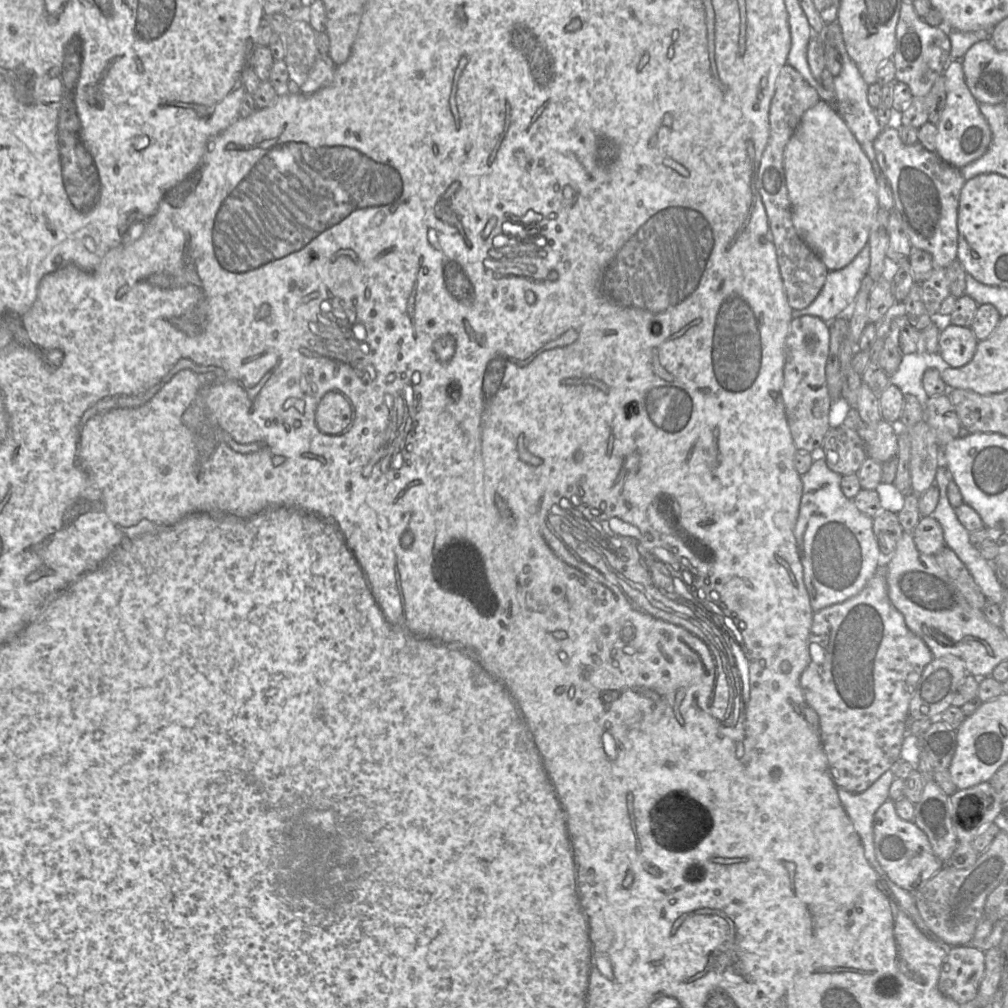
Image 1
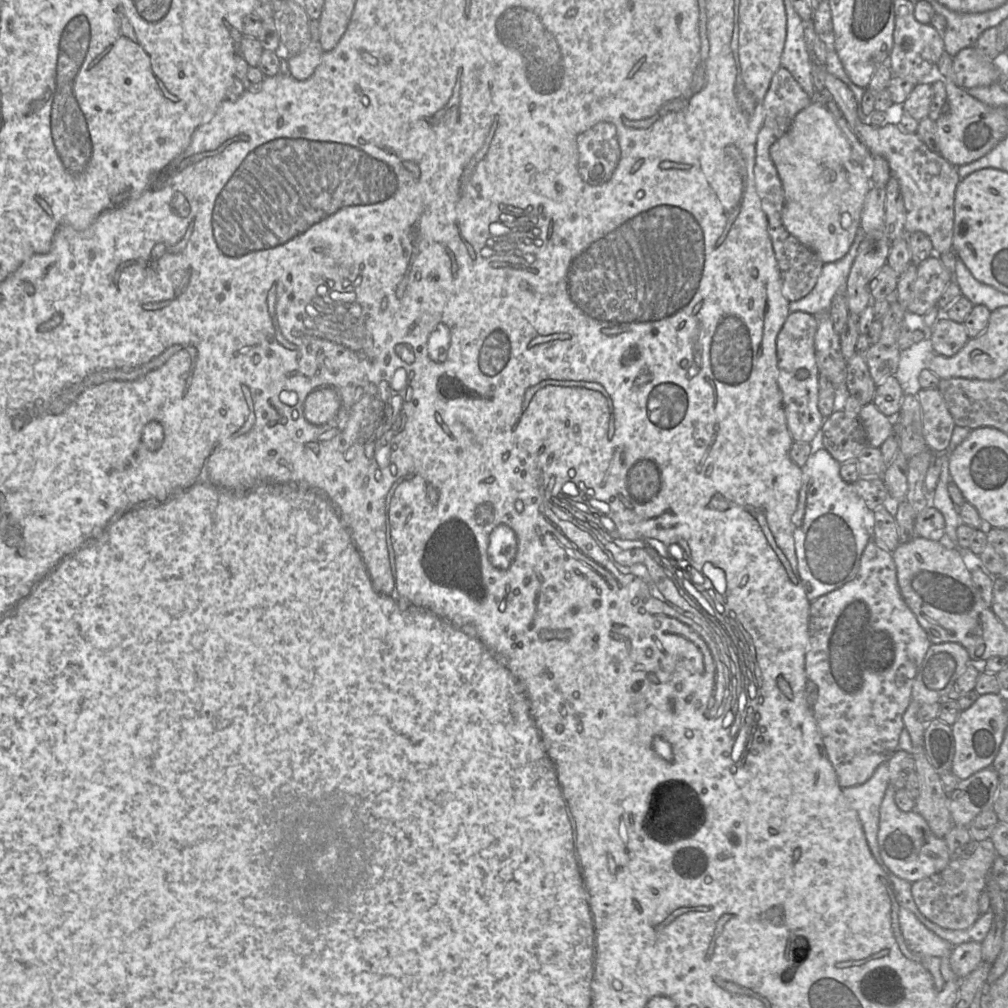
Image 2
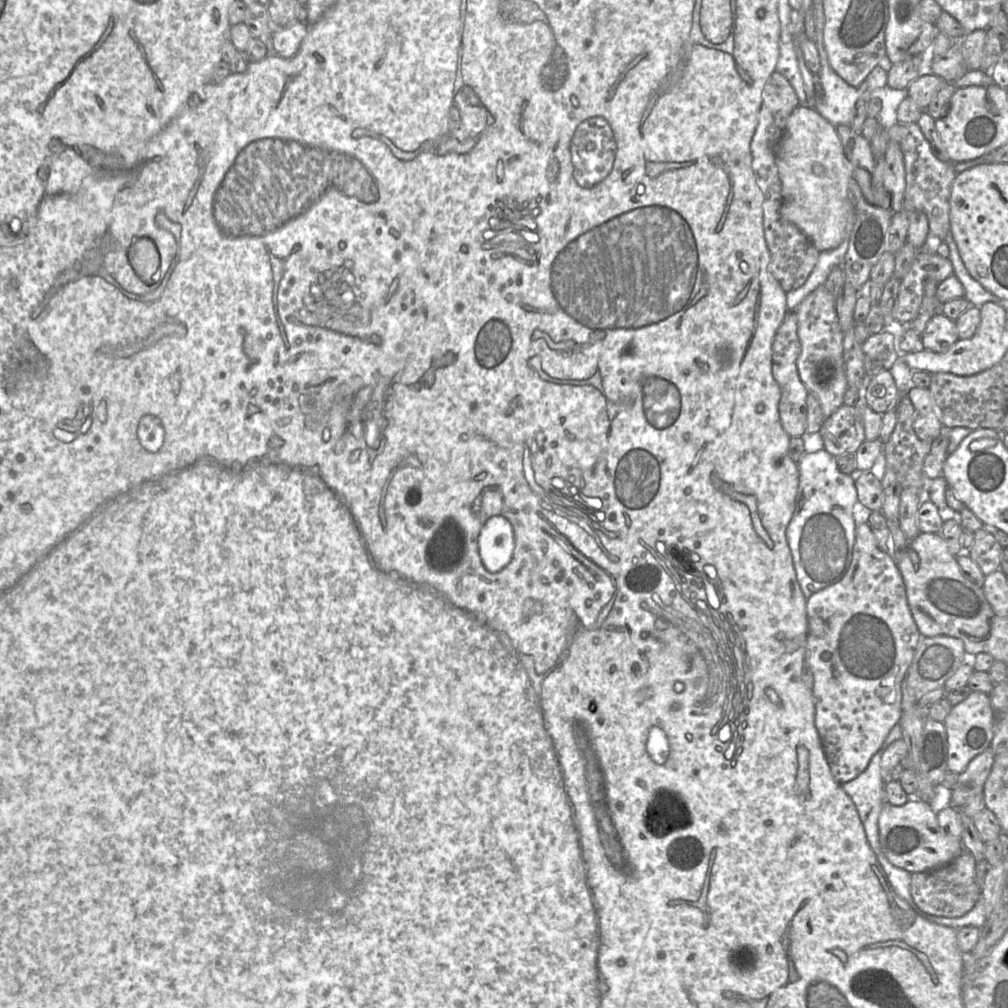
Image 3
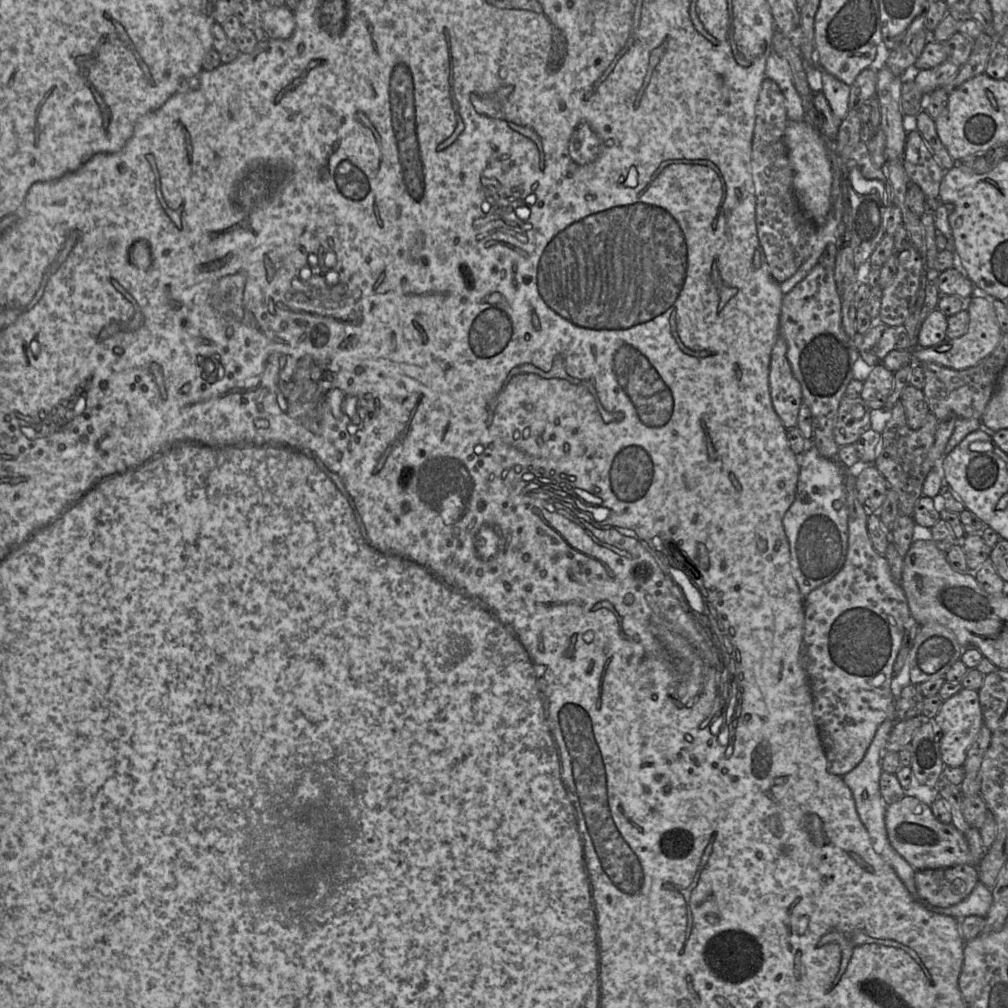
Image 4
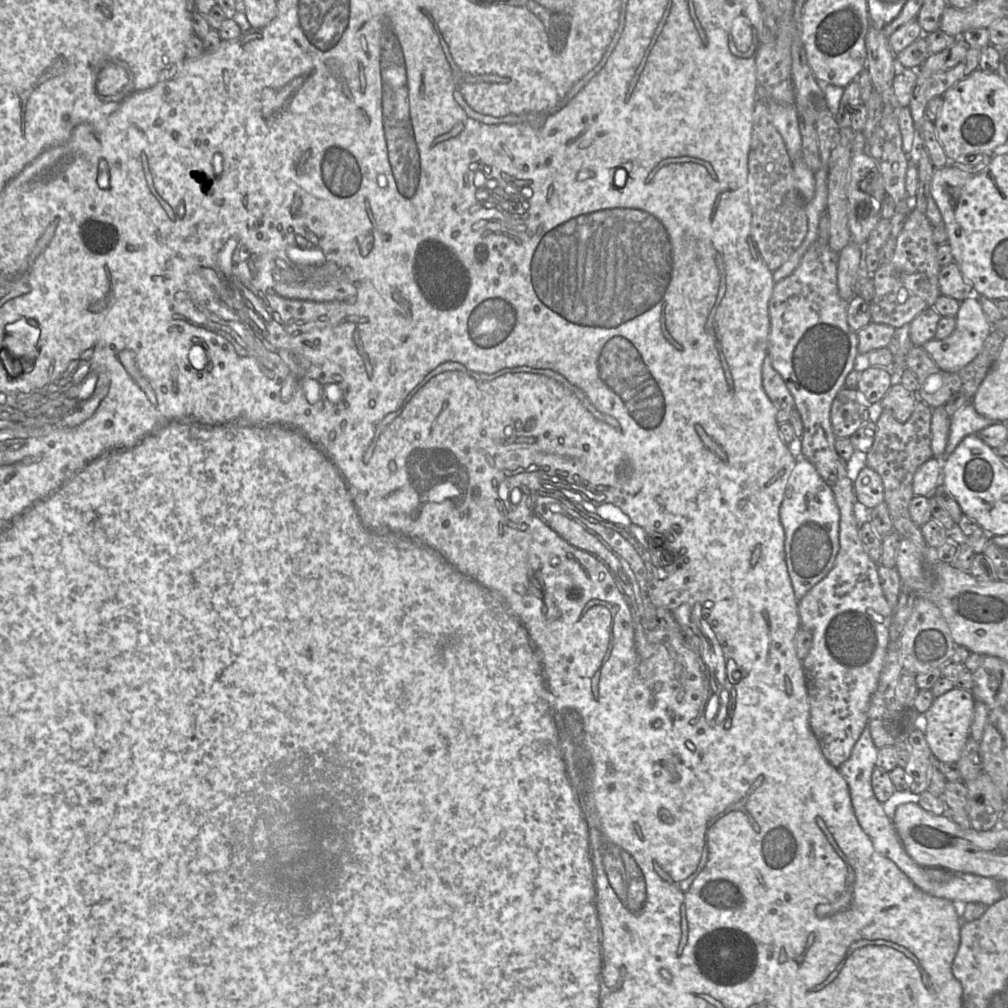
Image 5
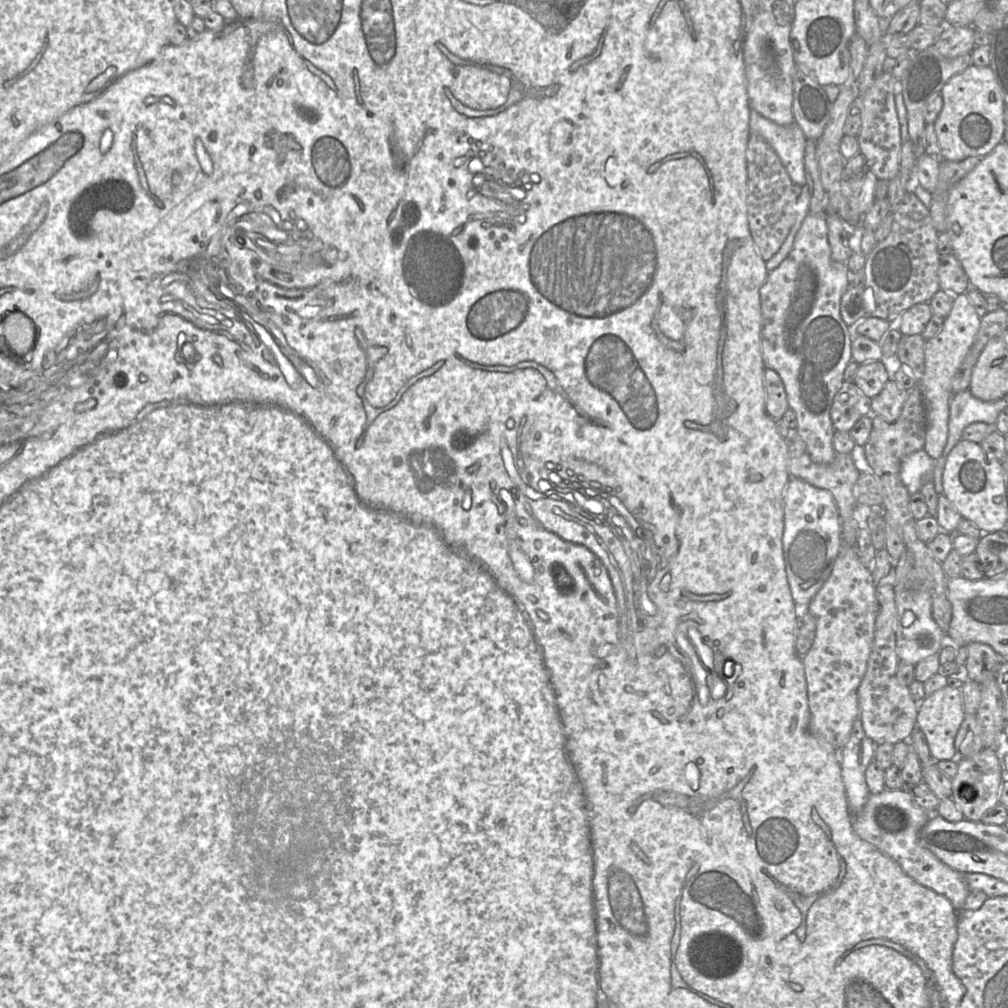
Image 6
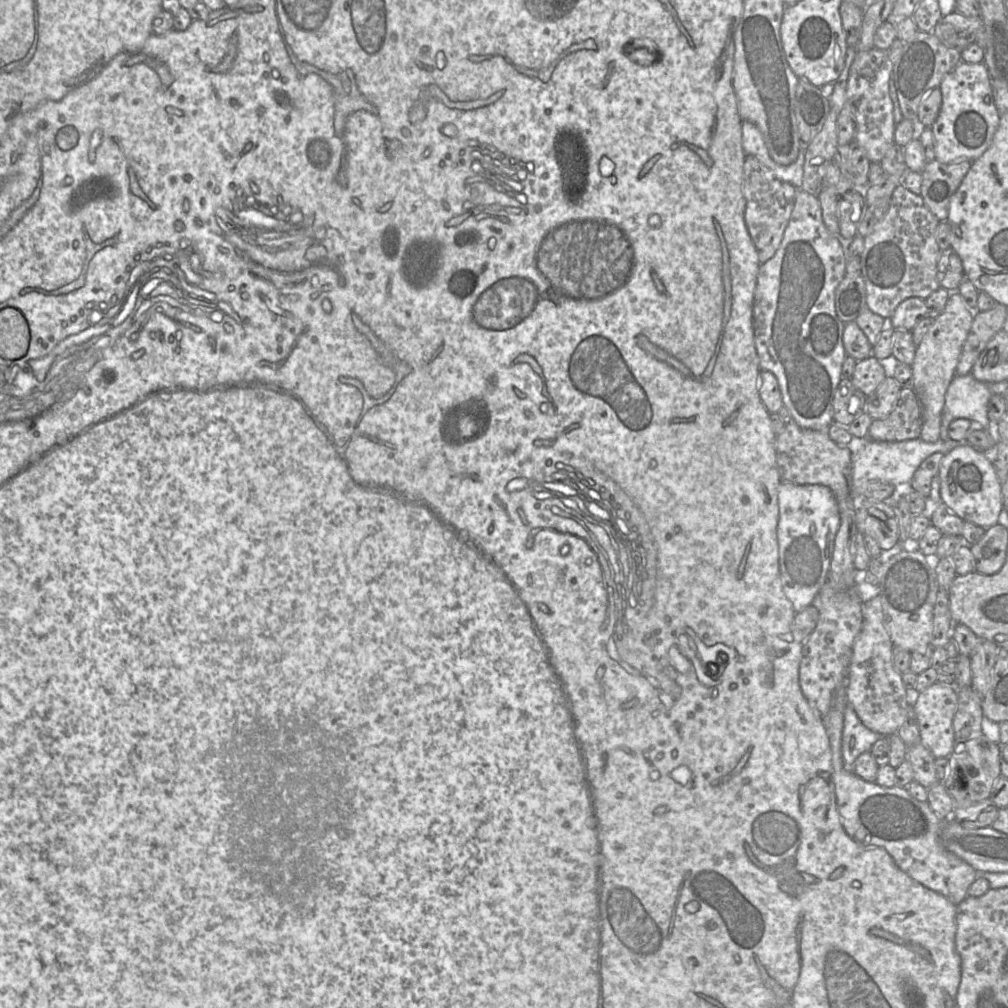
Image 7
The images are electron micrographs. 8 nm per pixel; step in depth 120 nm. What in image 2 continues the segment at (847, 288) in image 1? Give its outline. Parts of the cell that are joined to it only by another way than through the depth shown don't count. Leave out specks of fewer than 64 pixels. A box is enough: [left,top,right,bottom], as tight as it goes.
[789,226,864,314]

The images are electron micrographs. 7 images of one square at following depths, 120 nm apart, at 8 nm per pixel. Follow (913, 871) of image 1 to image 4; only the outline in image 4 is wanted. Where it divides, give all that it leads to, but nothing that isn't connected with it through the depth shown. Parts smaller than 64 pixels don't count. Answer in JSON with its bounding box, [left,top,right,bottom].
[885,796,977,869]

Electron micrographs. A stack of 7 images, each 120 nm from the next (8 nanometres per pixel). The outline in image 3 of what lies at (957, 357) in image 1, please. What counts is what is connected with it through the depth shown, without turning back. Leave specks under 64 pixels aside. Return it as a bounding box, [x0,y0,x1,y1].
[921,312,959,352]

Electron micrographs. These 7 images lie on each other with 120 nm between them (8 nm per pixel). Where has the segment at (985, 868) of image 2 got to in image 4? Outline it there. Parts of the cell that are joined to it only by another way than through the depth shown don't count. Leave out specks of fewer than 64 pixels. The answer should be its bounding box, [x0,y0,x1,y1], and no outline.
[916,864,979,908]

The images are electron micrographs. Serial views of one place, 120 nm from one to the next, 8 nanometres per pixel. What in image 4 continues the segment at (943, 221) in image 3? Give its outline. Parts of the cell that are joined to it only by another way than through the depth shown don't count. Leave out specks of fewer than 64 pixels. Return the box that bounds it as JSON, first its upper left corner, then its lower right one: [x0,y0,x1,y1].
[903,130,945,211]

